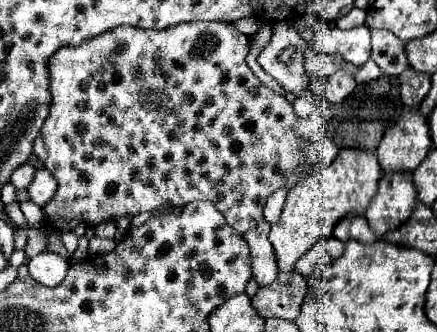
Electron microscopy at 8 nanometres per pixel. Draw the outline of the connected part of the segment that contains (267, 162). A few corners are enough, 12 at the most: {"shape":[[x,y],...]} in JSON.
{"shape":[[226,22],[48,58],[70,232],[210,200],[244,236],[310,140]]}

